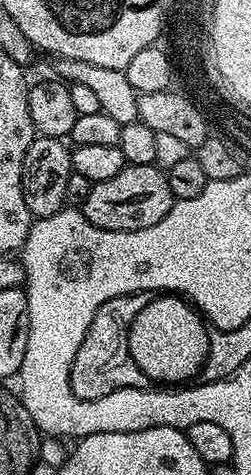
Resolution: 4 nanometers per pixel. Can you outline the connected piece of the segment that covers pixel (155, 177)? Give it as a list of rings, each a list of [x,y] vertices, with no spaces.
[[[125,163],[114,178],[93,184],[90,194],[84,199],[84,217],[102,230],[146,230],[154,222],[162,222],[170,214],[174,197],[167,175],[155,164]]]

